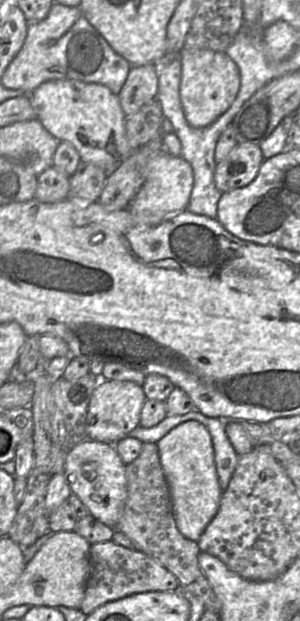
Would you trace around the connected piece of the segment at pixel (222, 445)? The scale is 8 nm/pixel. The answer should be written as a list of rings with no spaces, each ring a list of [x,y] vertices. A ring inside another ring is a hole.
[[[197,409],[184,414],[184,416],[188,416],[190,420],[200,422],[209,431],[214,449],[219,485],[222,491],[226,490],[236,468],[239,455],[225,432],[225,421],[206,416]]]

